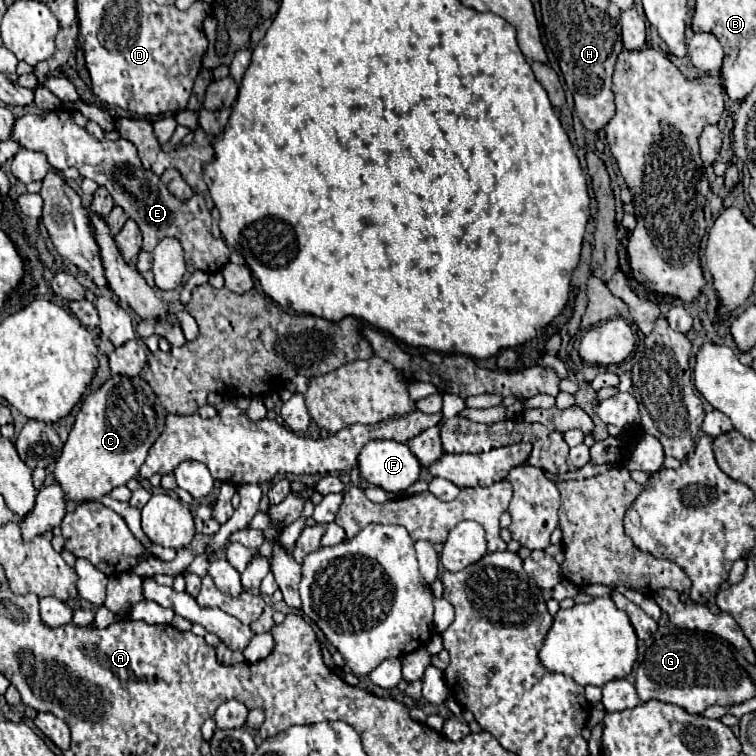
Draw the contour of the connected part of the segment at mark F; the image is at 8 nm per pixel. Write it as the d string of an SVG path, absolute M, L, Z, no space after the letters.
M372 440L358 456L360 474L386 492L404 492L420 478L420 462L402 442Z

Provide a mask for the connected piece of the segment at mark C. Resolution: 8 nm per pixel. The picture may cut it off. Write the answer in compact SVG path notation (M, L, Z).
M112 376L106 380L94 394L86 396L76 422L70 430L70 436L62 448L60 458L54 466L54 478L64 490L66 502L88 502L106 496L112 488L126 484L130 478L138 476L140 466L146 460L146 454L150 446L156 442L164 428L166 412L158 406L156 394L150 390L150 386L142 378L126 378L126 376Z

